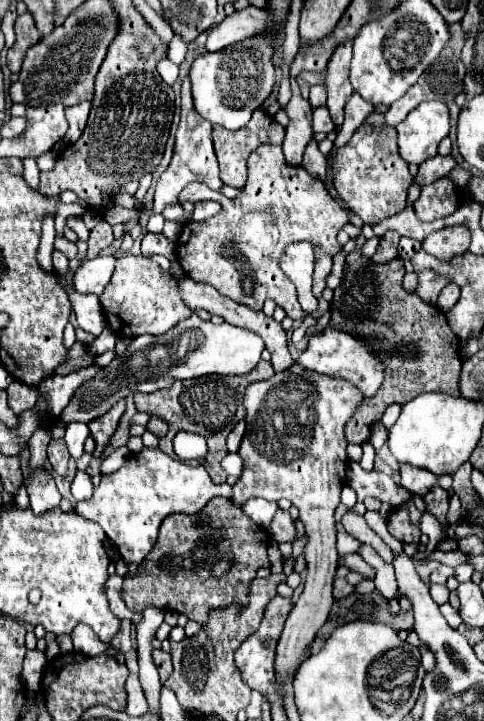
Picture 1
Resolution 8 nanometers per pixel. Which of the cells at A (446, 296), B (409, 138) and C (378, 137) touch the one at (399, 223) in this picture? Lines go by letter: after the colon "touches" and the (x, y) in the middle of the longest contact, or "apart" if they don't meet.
A: apart
B: apart
C: touches (390, 215)

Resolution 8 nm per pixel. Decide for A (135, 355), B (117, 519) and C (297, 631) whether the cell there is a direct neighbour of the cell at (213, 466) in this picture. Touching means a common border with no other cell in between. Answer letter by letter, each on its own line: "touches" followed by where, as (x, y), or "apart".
A: touches (232, 374)
B: touches (210, 476)
C: touches (246, 390)

